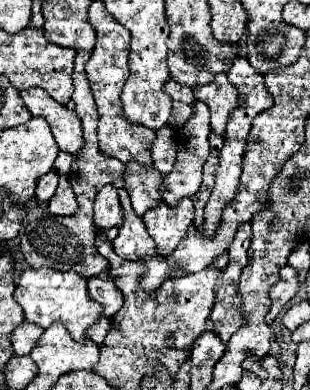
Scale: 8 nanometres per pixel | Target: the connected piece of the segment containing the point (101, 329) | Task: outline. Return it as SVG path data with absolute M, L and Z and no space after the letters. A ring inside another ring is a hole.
M100 318L100 320L98 320L98 324L94 324L94 326L90 326L90 328L88 328L86 338L90 338L92 342L96 342L96 344L100 346L100 344L104 342L104 338L106 338L108 330L110 330L110 320L108 320L108 318Z

